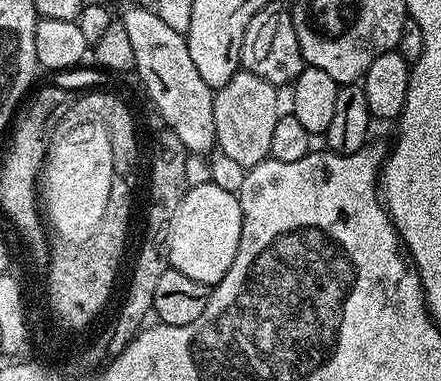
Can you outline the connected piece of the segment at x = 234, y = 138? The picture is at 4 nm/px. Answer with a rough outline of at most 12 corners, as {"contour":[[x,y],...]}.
{"contour":[[238,70],[215,89],[216,148],[250,169],[272,155],[277,85]]}

